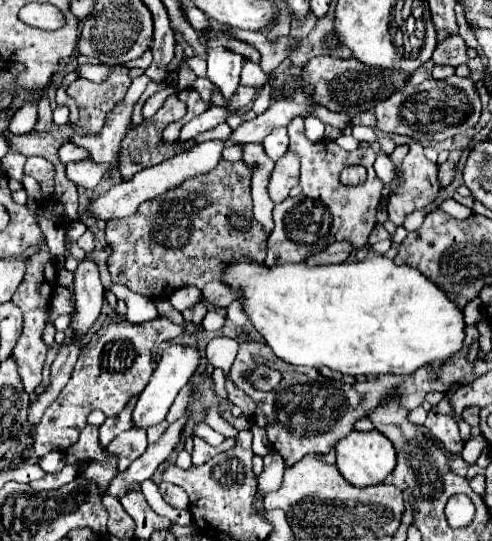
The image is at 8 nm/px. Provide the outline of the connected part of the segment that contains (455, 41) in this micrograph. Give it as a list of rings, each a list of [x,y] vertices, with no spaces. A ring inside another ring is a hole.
[[[451,36],[443,40],[433,52],[433,64],[435,66],[457,67],[467,64],[467,44],[461,36]]]

